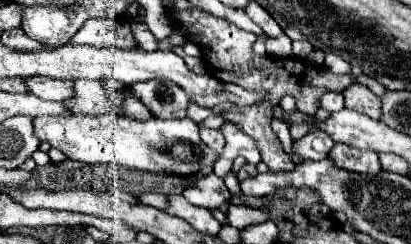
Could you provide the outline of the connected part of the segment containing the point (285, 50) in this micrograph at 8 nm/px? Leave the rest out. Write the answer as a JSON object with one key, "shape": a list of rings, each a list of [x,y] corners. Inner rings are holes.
{"shape":[[[287,35],[278,38],[268,38],[265,41],[267,54],[278,58],[292,57],[292,41]]]}

